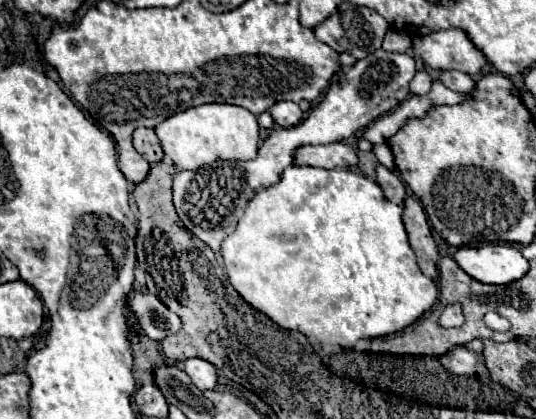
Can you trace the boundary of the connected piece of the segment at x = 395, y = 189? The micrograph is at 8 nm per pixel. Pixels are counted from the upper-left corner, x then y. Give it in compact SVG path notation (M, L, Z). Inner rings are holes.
M378 166L376 168L376 182L380 184L384 196L390 202L394 202L398 206L404 204L404 200L406 200L406 186L404 186L404 182L400 180L400 176L396 172L392 172L392 170L384 168L384 166Z

